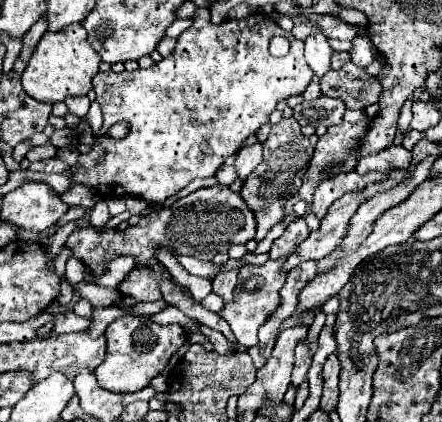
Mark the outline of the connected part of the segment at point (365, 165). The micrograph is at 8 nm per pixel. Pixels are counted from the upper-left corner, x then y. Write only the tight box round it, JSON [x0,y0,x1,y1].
[356,146,412,174]

